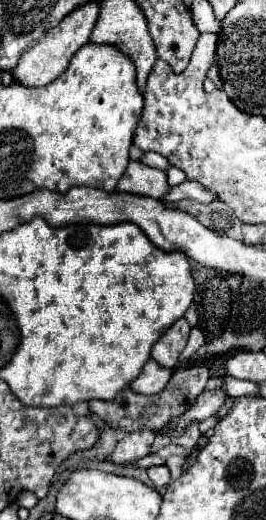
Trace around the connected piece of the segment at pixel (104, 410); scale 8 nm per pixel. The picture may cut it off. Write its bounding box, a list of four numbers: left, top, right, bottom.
[88,366,210,432]

